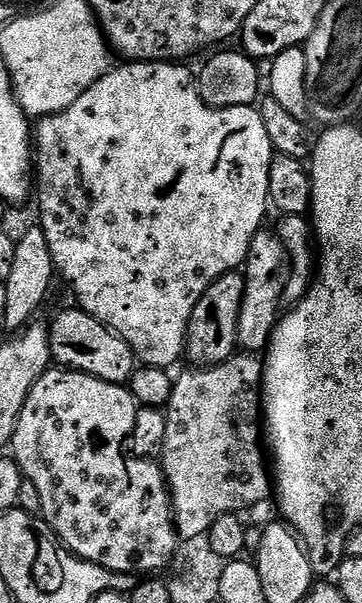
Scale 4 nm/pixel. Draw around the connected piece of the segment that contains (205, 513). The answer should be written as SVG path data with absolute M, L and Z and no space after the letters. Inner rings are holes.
M248 351L238 352L232 357L228 357L221 365L216 365L210 369L198 369L196 367L188 370L181 378L173 381L173 390L167 404L165 417L165 438L161 441L161 457L159 464L165 475L165 484L169 487L169 496L173 503L173 523L177 526L178 538L188 539L190 537L203 537L208 534L209 528L220 519L230 515L240 514L240 509L249 509L252 505L257 505L260 501L270 500L271 497L271 469L267 464L267 457L261 454L263 449L263 361L260 356Z

